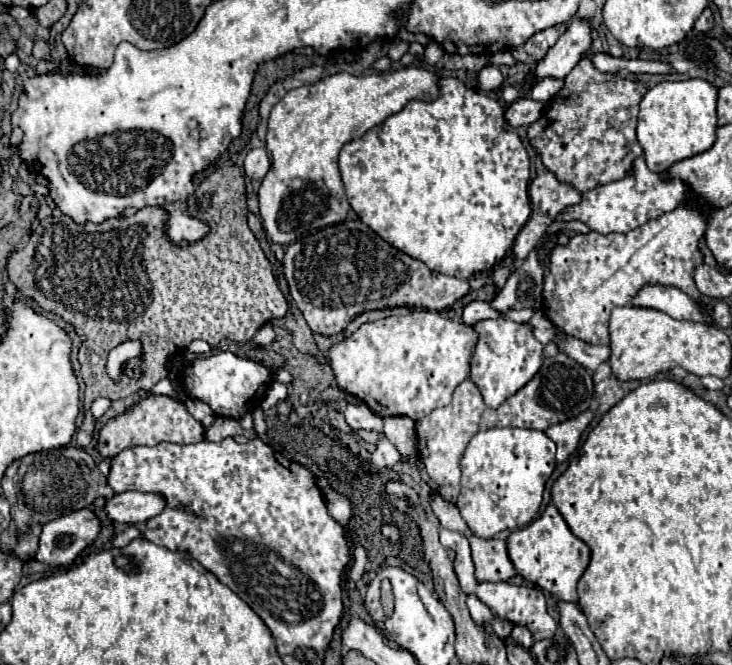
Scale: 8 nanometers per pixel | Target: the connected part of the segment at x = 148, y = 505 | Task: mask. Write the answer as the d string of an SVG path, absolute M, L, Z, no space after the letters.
M122 492L106 502L106 514L118 524L140 524L164 510L164 498L158 494Z

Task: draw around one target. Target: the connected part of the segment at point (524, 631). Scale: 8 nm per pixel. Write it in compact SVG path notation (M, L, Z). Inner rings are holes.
M514 626L514 630L512 630L510 636L512 636L520 646L532 648L532 644L534 644L534 636L532 636L532 632L530 632L526 626Z

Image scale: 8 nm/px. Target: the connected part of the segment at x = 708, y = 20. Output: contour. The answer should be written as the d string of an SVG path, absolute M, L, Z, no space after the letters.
M706 8L706 10L702 12L702 16L696 20L694 28L696 28L698 32L710 32L710 30L714 28L714 16L712 16L710 8Z

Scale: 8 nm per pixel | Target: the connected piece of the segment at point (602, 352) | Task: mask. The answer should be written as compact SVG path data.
M552 324L552 330L554 330L554 338L552 342L558 346L558 350L566 356L570 356L572 360L576 360L580 366L586 366L586 370L594 372L598 364L606 362L606 358L610 356L610 348L608 346L594 346L594 344L588 344L580 338L574 338L570 334L566 334L562 328L554 326Z

